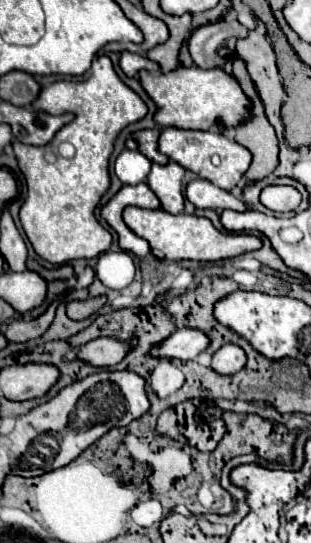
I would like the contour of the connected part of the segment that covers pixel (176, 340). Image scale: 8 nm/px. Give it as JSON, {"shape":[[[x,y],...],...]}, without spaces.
{"shape":[[[180,328],[170,334],[166,340],[152,346],[152,358],[178,358],[178,360],[194,360],[208,346],[208,336],[196,332],[192,328]]]}

